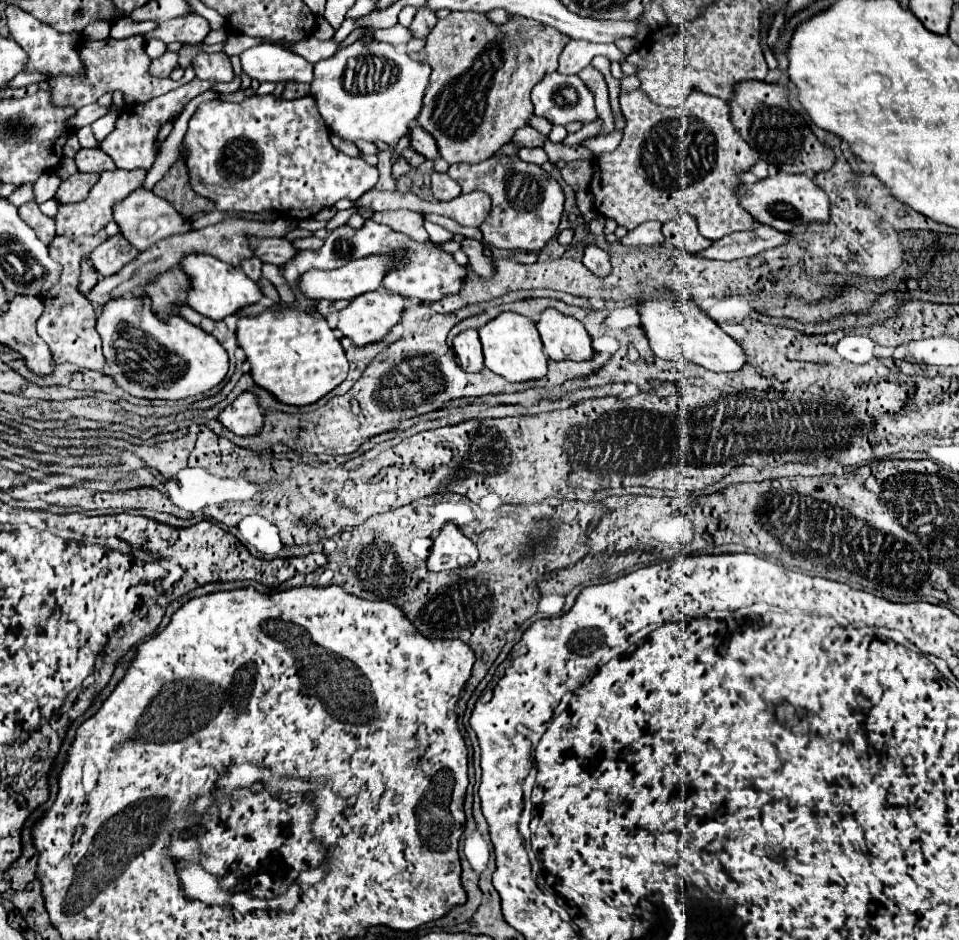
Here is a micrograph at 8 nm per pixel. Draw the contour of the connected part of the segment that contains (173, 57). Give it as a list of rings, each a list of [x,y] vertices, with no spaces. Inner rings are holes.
[[[165,52],[161,58],[153,60],[149,66],[149,74],[151,76],[159,76],[159,78],[167,78],[171,74],[171,70],[177,64],[177,54],[175,52]]]

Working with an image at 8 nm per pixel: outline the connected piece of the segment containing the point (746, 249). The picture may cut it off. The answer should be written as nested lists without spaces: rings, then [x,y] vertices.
[[[759,224],[757,228],[747,232],[733,232],[729,236],[723,236],[721,240],[713,242],[707,250],[703,250],[701,256],[713,258],[713,260],[737,260],[745,256],[755,256],[787,240],[789,240],[789,234]]]

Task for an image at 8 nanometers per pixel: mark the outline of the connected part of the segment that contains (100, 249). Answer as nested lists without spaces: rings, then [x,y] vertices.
[[[121,234],[107,238],[101,246],[97,246],[89,258],[95,266],[95,270],[101,276],[111,276],[117,274],[127,262],[131,262],[131,258],[135,258],[139,250],[135,250]]]

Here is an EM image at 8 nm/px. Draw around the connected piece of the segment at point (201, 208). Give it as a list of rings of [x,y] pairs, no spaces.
[[[177,160],[169,172],[155,184],[153,192],[161,198],[165,198],[177,212],[181,212],[183,216],[193,216],[199,212],[211,212],[215,210],[215,202],[211,202],[209,198],[199,196],[191,184],[189,184],[189,174],[187,174],[187,166],[183,160]]]

